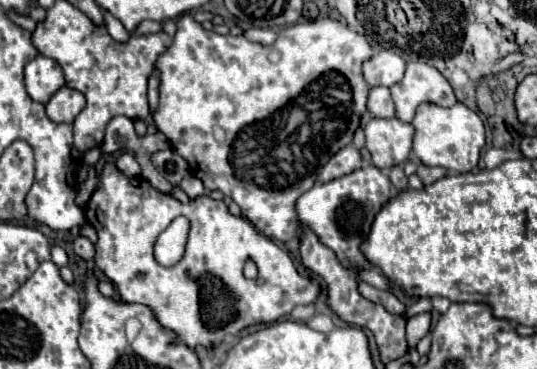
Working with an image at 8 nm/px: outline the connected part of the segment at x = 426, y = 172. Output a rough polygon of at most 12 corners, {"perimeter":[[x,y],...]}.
{"perimeter":[[418,165],[416,175],[424,185],[444,177],[448,171],[442,167]]}

